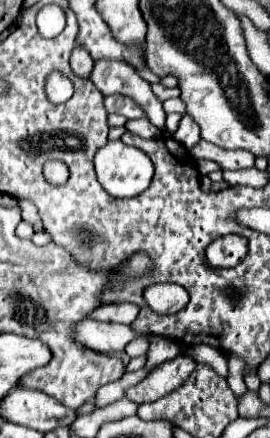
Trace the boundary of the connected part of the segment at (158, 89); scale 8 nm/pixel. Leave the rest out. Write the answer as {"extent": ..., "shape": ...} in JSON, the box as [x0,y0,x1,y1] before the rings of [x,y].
{"extent":[151,83,181,101],"shape":[[[155,83],[155,85],[151,85],[151,89],[153,89],[153,93],[155,93],[155,95],[157,95],[157,97],[159,97],[161,101],[165,101],[165,99],[179,97],[181,94],[178,87],[163,87],[161,83]]]}

